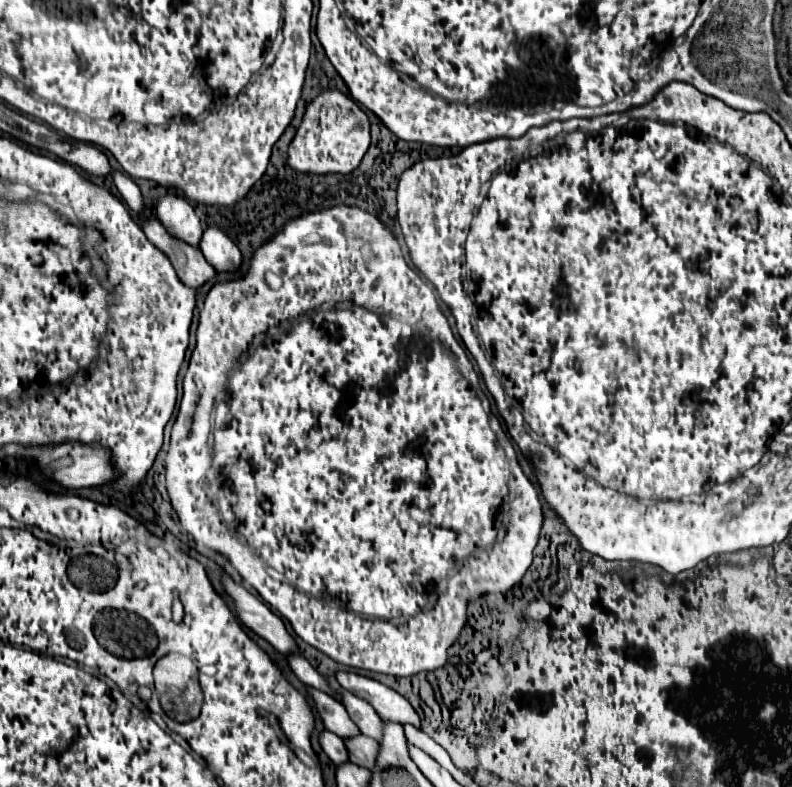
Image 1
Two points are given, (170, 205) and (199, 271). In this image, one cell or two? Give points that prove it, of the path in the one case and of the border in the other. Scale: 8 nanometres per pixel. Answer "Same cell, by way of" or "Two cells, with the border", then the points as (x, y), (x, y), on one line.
Two cells, with the border (156, 217), (174, 237), (178, 237), (185, 244), (190, 244), (200, 249)

